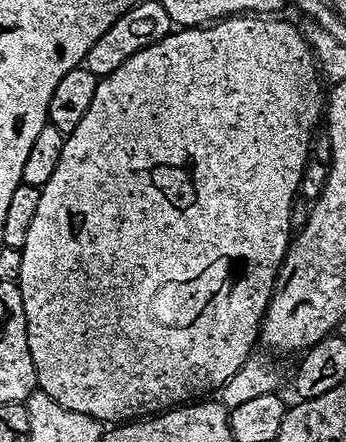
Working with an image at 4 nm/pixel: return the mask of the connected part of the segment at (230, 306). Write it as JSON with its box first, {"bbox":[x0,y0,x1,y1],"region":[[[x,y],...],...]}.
{"bbox":[17,16,325,424],"region":[[[232,16],[232,17],[230,17],[230,18],[222,18],[222,19],[221,19],[221,21],[220,21],[220,22],[213,22],[213,23],[211,23],[211,25],[210,25],[210,26],[192,26],[192,27],[190,27],[190,28],[179,28],[179,29],[176,29],[176,30],[175,30],[175,31],[174,31],[174,32],[172,32],[172,33],[169,33],[169,34],[167,34],[167,35],[166,35],[166,36],[164,36],[164,38],[163,38],[163,39],[161,39],[161,40],[160,40],[160,41],[159,41],[159,42],[158,42],[158,43],[157,43],[157,44],[153,44],[153,45],[152,45],[152,46],[150,46],[150,47],[149,47],[149,48],[145,48],[145,49],[144,49],[144,50],[142,50],[142,51],[141,51],[141,52],[137,52],[137,56],[129,56],[129,60],[125,60],[125,64],[121,64],[121,68],[117,68],[117,72],[109,72],[109,73],[108,73],[108,74],[106,74],[106,76],[104,76],[104,78],[100,78],[100,80],[99,80],[99,83],[98,83],[98,84],[97,84],[97,92],[93,92],[93,104],[89,104],[89,112],[85,112],[85,117],[83,117],[83,119],[82,119],[82,120],[81,120],[81,124],[77,124],[77,128],[73,128],[73,132],[72,132],[72,133],[71,133],[71,134],[68,134],[68,135],[66,135],[66,137],[64,137],[64,139],[63,139],[63,147],[62,147],[62,148],[61,148],[61,160],[57,160],[57,169],[56,169],[56,170],[55,170],[55,171],[53,171],[53,176],[49,176],[49,180],[48,180],[48,181],[47,181],[47,182],[46,182],[46,183],[45,183],[45,185],[44,185],[44,186],[43,186],[43,187],[41,187],[41,189],[40,189],[40,191],[39,191],[39,199],[38,199],[38,200],[37,200],[37,216],[33,216],[33,224],[32,224],[32,226],[31,226],[31,227],[29,227],[29,236],[25,236],[25,244],[24,244],[24,245],[23,245],[23,248],[22,248],[22,252],[23,252],[23,255],[22,255],[22,256],[21,256],[21,276],[20,276],[20,277],[19,277],[19,280],[18,280],[18,283],[17,283],[17,285],[18,285],[18,287],[19,287],[19,291],[20,291],[20,292],[21,292],[21,300],[22,300],[22,301],[23,301],[23,307],[24,307],[24,308],[25,308],[25,320],[26,320],[26,321],[27,321],[27,343],[28,343],[28,344],[29,344],[29,356],[33,356],[33,368],[34,368],[34,369],[35,369],[35,380],[36,380],[36,383],[37,383],[37,386],[38,386],[38,389],[41,389],[41,390],[43,390],[43,391],[45,391],[45,393],[47,393],[47,394],[48,394],[48,395],[49,395],[49,397],[51,397],[51,398],[52,398],[52,399],[53,399],[53,400],[57,400],[57,404],[61,404],[61,408],[69,408],[69,409],[70,409],[70,410],[72,410],[72,411],[73,411],[73,412],[81,412],[81,413],[82,413],[82,414],[84,414],[84,415],[85,415],[85,416],[89,416],[89,417],[90,417],[90,418],[96,418],[96,419],[97,419],[97,421],[98,421],[98,422],[102,422],[102,423],[104,423],[104,424],[126,424],[126,423],[128,423],[128,422],[130,422],[130,421],[132,421],[132,420],[142,420],[142,419],[144,419],[144,418],[146,418],[146,417],[148,417],[148,416],[154,416],[154,415],[156,415],[156,414],[162,414],[162,413],[163,413],[163,411],[164,411],[164,410],[169,410],[169,409],[172,409],[172,408],[174,408],[174,407],[176,407],[176,406],[181,406],[181,405],[184,405],[184,404],[190,404],[190,403],[192,403],[192,402],[194,402],[194,401],[196,401],[196,400],[199,400],[199,399],[202,399],[202,398],[203,398],[203,397],[204,397],[204,396],[207,396],[207,395],[210,395],[210,394],[207,394],[207,393],[209,393],[209,392],[210,392],[210,390],[211,390],[211,393],[212,393],[212,392],[215,392],[215,391],[218,391],[218,389],[219,389],[219,387],[221,387],[221,386],[223,386],[223,385],[224,385],[224,384],[225,384],[225,383],[226,383],[226,382],[227,382],[227,381],[229,381],[229,380],[230,380],[230,379],[231,379],[231,377],[232,377],[232,376],[233,376],[233,372],[237,372],[237,368],[241,368],[241,367],[242,367],[242,366],[243,366],[243,365],[244,365],[244,364],[245,364],[245,360],[246,360],[246,359],[247,359],[247,358],[250,358],[250,357],[251,357],[251,355],[252,355],[252,353],[253,353],[253,351],[254,351],[254,350],[255,350],[255,349],[256,349],[256,346],[257,346],[257,343],[258,343],[258,342],[259,342],[259,327],[260,327],[260,326],[262,326],[262,324],[263,324],[263,314],[264,314],[264,313],[265,313],[265,311],[267,311],[267,305],[268,305],[268,304],[269,304],[269,300],[270,300],[270,299],[271,299],[271,293],[272,293],[272,292],[273,292],[273,288],[274,288],[274,287],[275,287],[275,278],[276,278],[276,277],[277,277],[277,275],[278,275],[278,274],[279,274],[279,269],[280,269],[280,268],[281,268],[281,264],[282,264],[282,263],[283,263],[283,257],[284,257],[284,256],[285,256],[285,252],[286,252],[286,251],[287,251],[287,245],[289,245],[289,244],[290,244],[290,243],[291,243],[291,240],[292,240],[292,237],[293,237],[293,231],[292,231],[292,228],[291,228],[291,226],[290,226],[290,210],[291,210],[291,209],[292,209],[292,208],[293,208],[293,206],[294,206],[294,204],[295,204],[295,202],[296,202],[296,201],[297,201],[297,195],[298,195],[298,194],[299,194],[299,193],[300,193],[300,191],[299,191],[299,185],[301,185],[301,183],[302,183],[302,180],[303,180],[303,173],[304,173],[304,170],[306,170],[306,168],[307,168],[307,167],[308,167],[308,165],[309,165],[309,159],[307,159],[307,141],[309,141],[309,140],[310,140],[310,138],[311,138],[311,129],[313,129],[313,128],[314,128],[314,126],[315,126],[315,121],[317,121],[317,120],[318,120],[318,118],[319,118],[319,121],[320,121],[320,119],[322,119],[322,118],[323,118],[323,117],[324,117],[324,114],[325,114],[325,86],[324,86],[324,83],[323,83],[323,82],[322,82],[322,81],[321,81],[321,75],[320,75],[320,73],[319,73],[319,69],[318,69],[318,67],[317,67],[317,64],[316,64],[316,62],[315,62],[315,60],[314,60],[314,55],[313,55],[313,54],[312,54],[312,53],[311,53],[311,50],[310,50],[310,49],[309,49],[309,48],[308,48],[308,44],[307,44],[307,42],[306,42],[306,41],[304,41],[304,39],[303,39],[303,34],[302,34],[302,31],[301,31],[301,30],[300,30],[300,27],[299,27],[299,26],[298,26],[298,25],[296,25],[296,26],[294,26],[294,24],[293,24],[293,23],[291,23],[291,22],[282,22],[282,20],[281,20],[281,19],[282,19],[282,17],[279,17],[279,16]]]}

